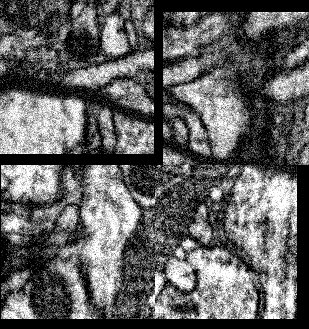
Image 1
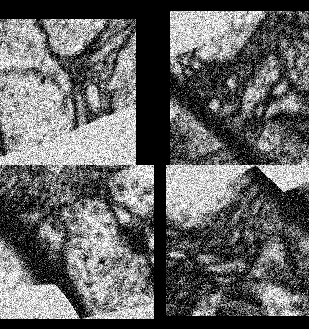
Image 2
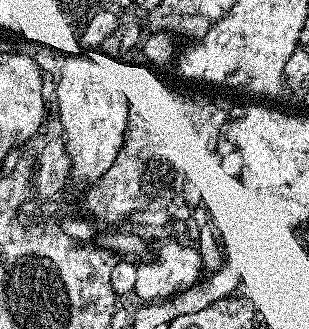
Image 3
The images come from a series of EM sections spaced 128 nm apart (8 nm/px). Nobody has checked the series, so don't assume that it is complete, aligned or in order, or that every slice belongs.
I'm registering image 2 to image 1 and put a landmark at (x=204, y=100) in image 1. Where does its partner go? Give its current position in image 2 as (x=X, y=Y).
(x=8, y=88)

